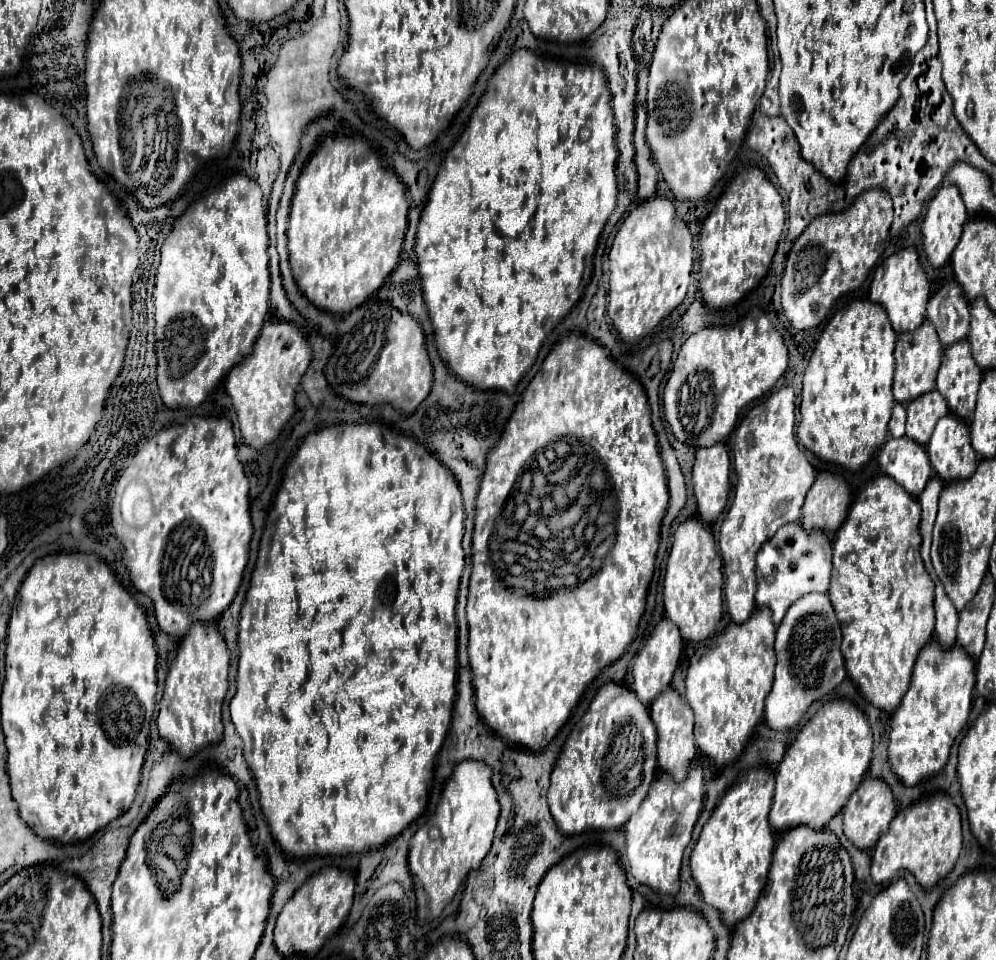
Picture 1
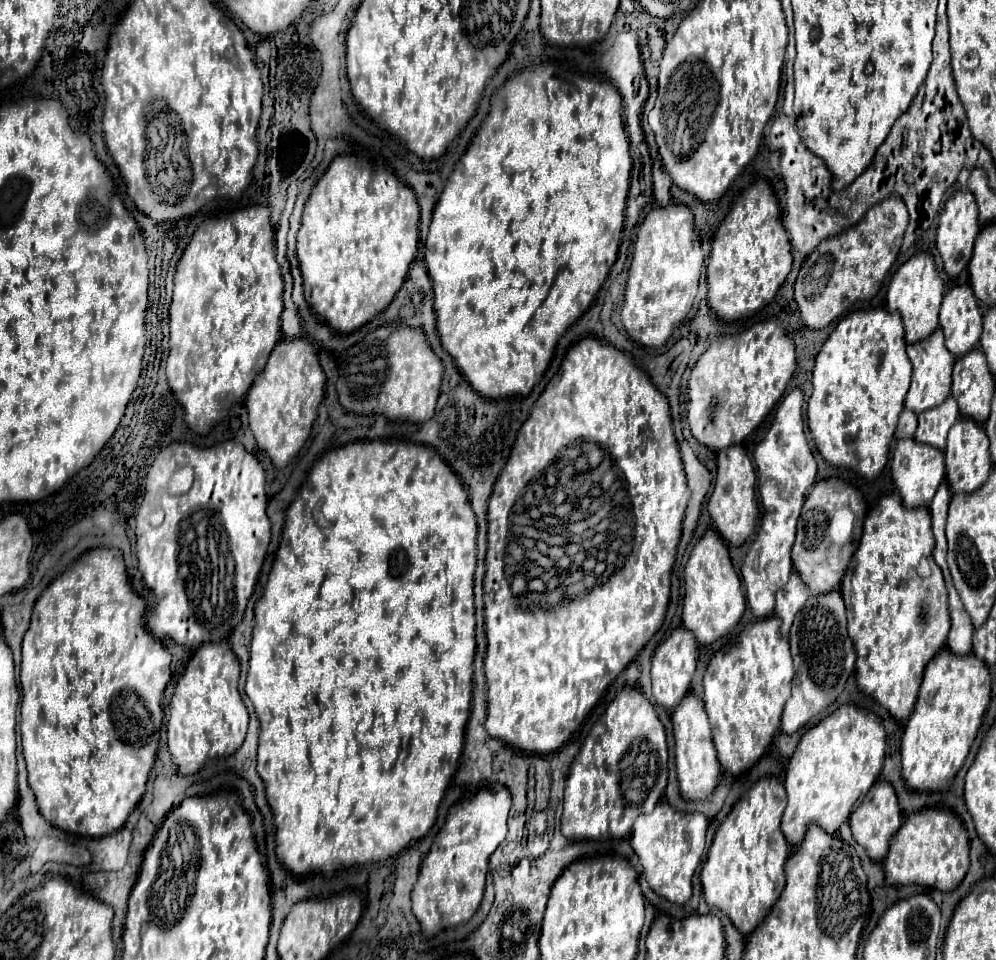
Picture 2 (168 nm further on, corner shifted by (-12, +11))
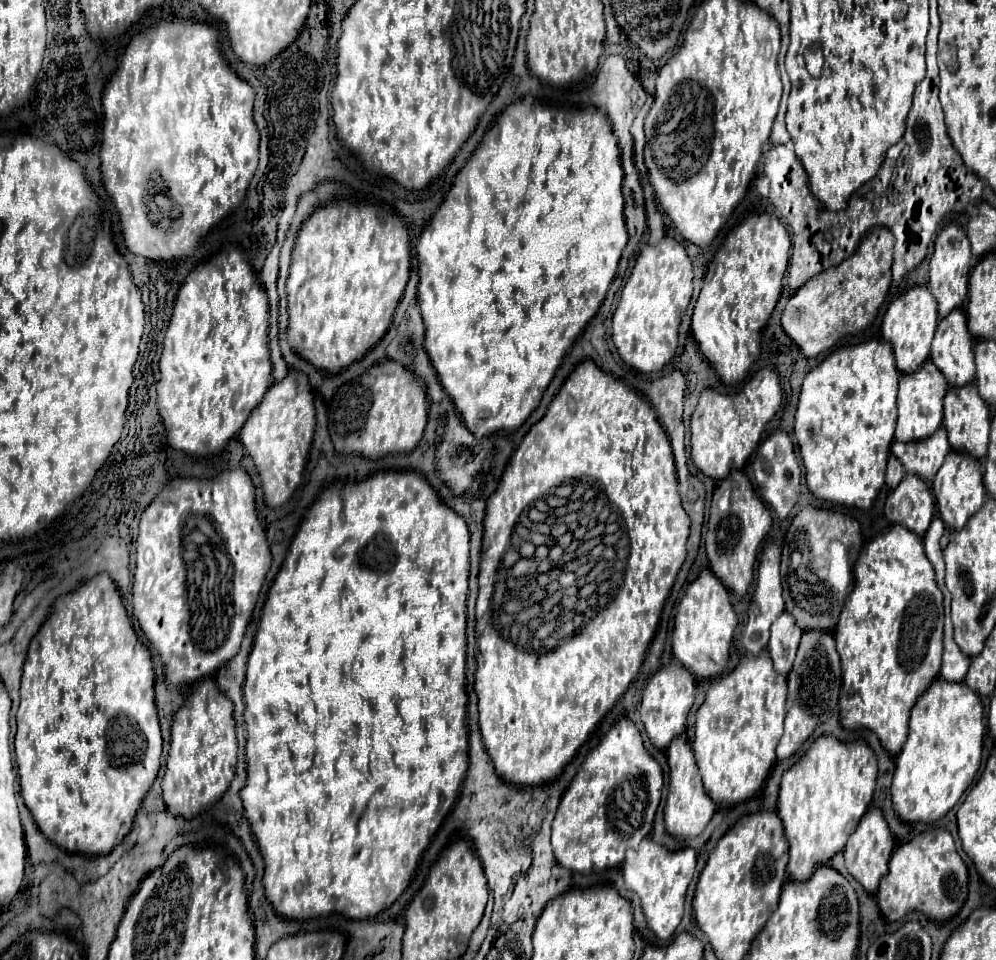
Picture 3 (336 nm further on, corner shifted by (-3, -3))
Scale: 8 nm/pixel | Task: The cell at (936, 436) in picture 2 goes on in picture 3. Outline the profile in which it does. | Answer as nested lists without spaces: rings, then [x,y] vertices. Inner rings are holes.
[[[940,426],[934,434],[930,434],[924,440],[914,442],[894,442],[892,452],[902,460],[904,470],[908,474],[918,474],[926,482],[934,480],[934,474],[942,466],[944,456],[950,450],[950,442],[946,438],[946,430]]]

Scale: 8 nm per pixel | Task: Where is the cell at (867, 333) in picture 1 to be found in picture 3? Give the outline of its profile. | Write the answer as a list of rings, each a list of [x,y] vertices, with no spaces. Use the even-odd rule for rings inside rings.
[[[866,340],[858,344],[846,344],[816,368],[808,372],[802,384],[800,402],[796,410],[794,434],[798,440],[800,456],[806,468],[806,482],[816,498],[846,504],[856,508],[870,508],[884,484],[886,460],[894,440],[896,426],[896,394],[900,372],[894,362],[894,350],[886,340]]]

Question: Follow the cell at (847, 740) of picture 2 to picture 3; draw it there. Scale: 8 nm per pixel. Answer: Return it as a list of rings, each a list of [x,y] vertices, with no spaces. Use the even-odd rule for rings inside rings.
[[[830,734],[818,736],[806,754],[784,772],[776,810],[790,844],[788,874],[794,880],[810,878],[816,864],[828,862],[844,848],[846,838],[870,806],[876,776],[876,754],[866,740],[840,742]]]

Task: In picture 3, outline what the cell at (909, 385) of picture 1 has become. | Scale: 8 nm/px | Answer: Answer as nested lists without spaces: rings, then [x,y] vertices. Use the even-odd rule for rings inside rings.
[[[926,360],[916,372],[900,376],[900,390],[898,390],[898,422],[896,422],[896,440],[910,442],[930,436],[942,424],[942,398],[948,390],[946,378],[942,372]]]

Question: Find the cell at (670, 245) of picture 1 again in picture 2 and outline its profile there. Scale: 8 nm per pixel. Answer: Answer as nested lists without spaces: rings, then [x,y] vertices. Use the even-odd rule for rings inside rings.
[[[683,204],[653,208],[639,226],[621,308],[623,328],[635,342],[649,348],[661,348],[667,344],[673,330],[693,306],[701,266],[703,250],[699,232],[693,226],[693,212]]]

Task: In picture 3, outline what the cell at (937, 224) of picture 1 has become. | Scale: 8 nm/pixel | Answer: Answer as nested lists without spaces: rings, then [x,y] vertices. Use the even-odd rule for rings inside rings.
[[[952,222],[940,230],[940,234],[934,242],[934,254],[930,258],[930,282],[928,284],[930,284],[932,296],[938,302],[940,316],[946,316],[950,310],[958,308],[964,302],[970,268],[972,268],[972,252],[970,252],[968,234],[962,226]]]

